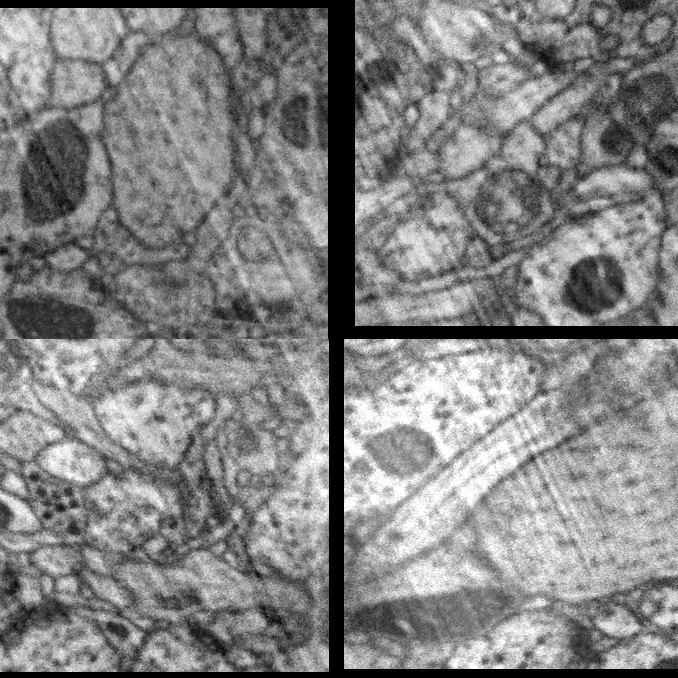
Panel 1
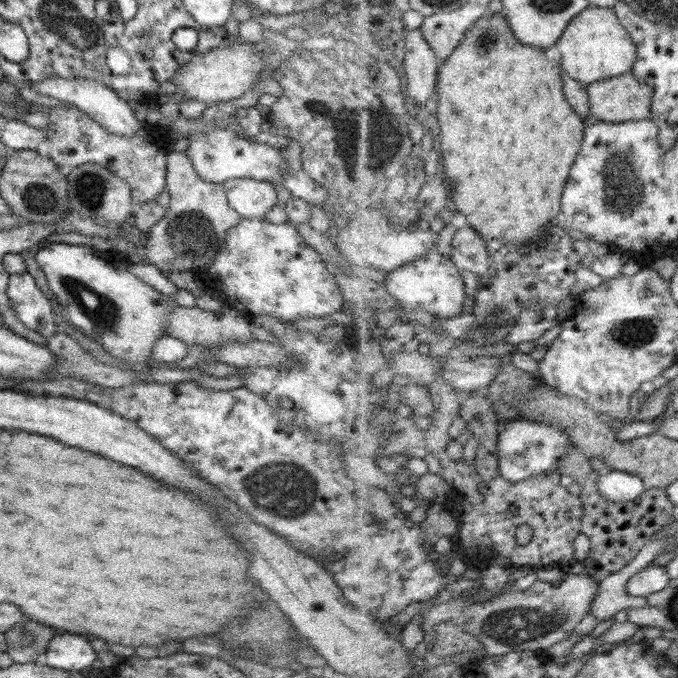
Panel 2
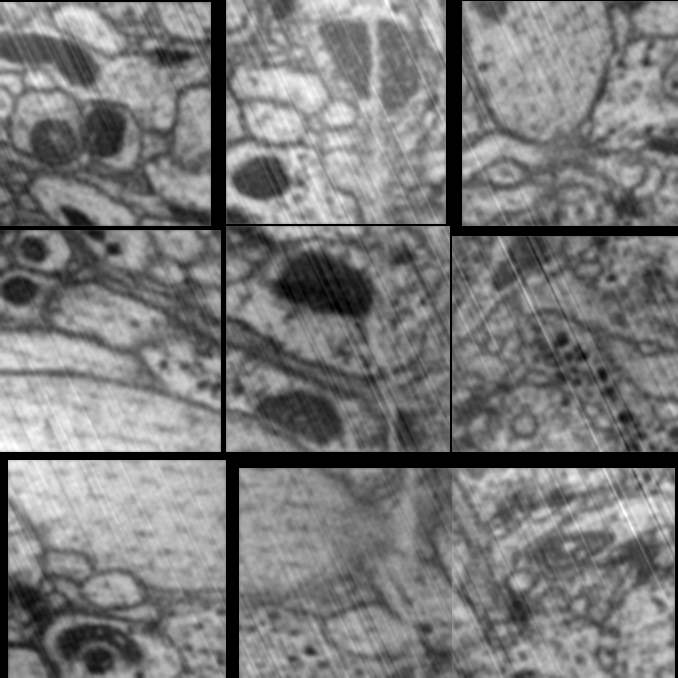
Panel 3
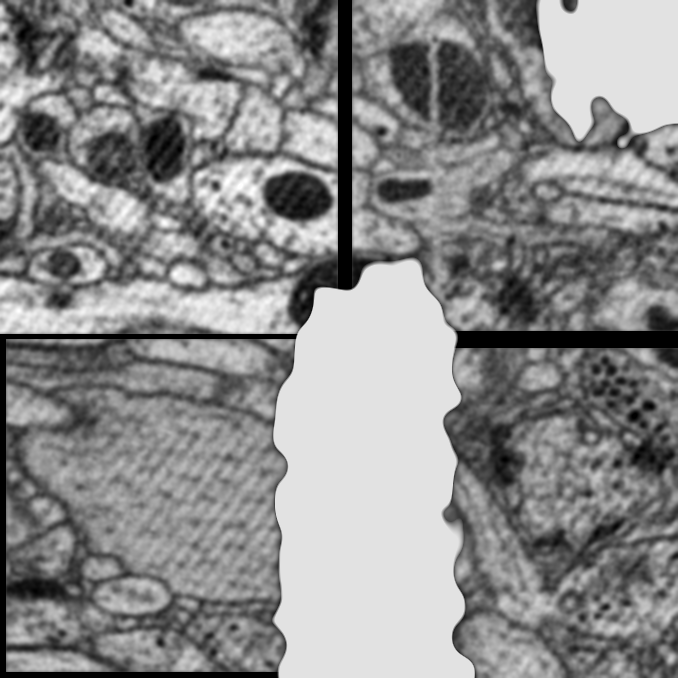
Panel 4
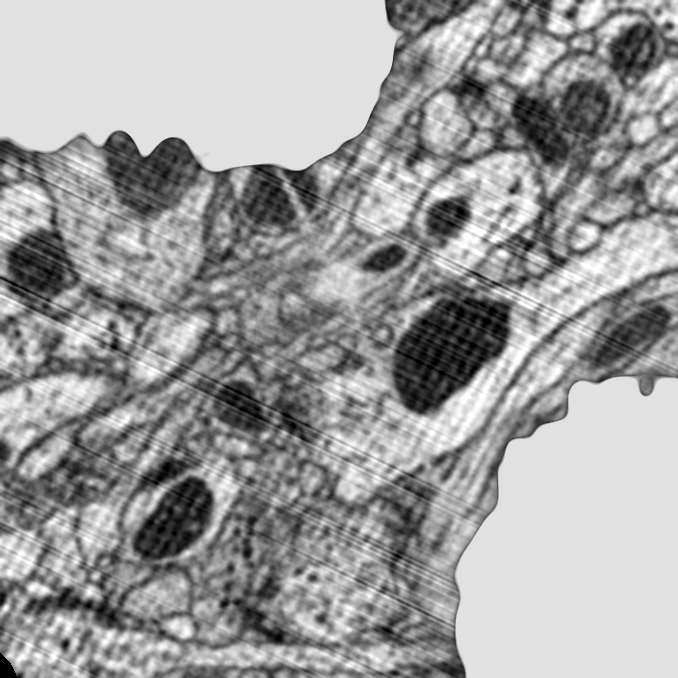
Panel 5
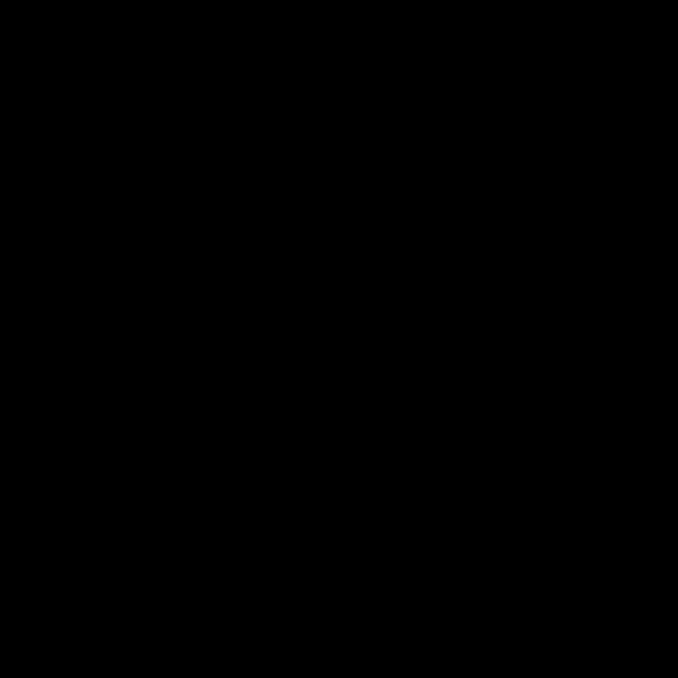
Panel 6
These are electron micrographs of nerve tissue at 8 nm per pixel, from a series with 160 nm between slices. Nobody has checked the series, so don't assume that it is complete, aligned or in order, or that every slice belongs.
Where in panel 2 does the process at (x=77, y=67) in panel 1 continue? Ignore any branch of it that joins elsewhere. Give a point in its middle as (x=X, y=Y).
(x=622, y=99)

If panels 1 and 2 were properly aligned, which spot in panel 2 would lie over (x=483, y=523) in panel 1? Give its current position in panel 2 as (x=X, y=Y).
(x=209, y=555)

